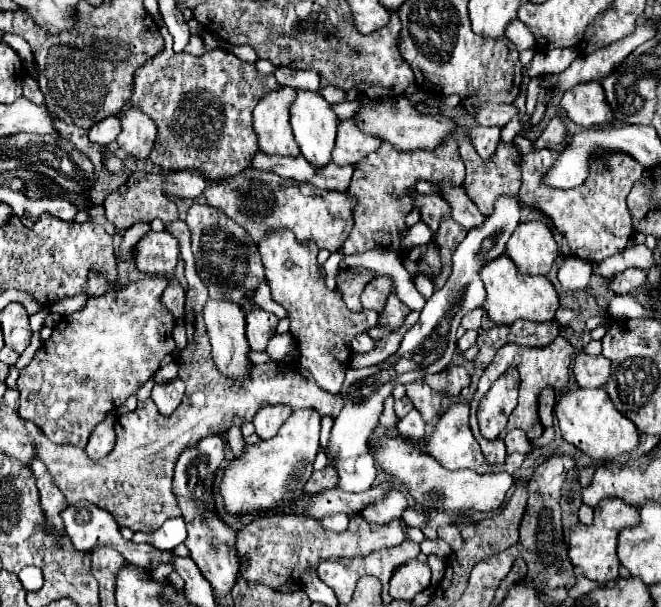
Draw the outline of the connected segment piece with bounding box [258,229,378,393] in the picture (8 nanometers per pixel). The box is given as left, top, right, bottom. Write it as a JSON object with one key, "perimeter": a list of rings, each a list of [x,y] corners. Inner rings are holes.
{"perimeter":[[[276,229],[266,233],[266,237],[258,245],[258,251],[264,263],[266,283],[270,287],[272,299],[290,313],[290,333],[294,335],[300,349],[298,365],[306,367],[314,375],[320,389],[328,393],[340,393],[344,371],[350,359],[350,339],[374,327],[378,321],[378,313],[348,311],[340,291],[330,291],[322,283],[322,273],[316,261],[316,243],[300,243],[288,229]]]}

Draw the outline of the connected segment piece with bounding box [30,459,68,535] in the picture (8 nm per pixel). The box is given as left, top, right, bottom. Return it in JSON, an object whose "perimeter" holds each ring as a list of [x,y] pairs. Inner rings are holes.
{"perimeter":[[[32,459],[30,469],[32,469],[34,477],[38,479],[38,489],[40,489],[40,497],[42,497],[42,509],[44,509],[44,513],[48,517],[48,523],[54,525],[54,533],[60,535],[60,531],[64,529],[60,513],[68,505],[66,499],[64,499],[64,493],[56,487],[52,475],[48,473],[48,469],[44,467],[44,463],[40,459]]]}

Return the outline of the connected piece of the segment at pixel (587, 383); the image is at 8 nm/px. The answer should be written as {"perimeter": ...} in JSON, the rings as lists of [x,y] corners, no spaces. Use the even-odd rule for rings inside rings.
{"perimeter":[[[576,353],[572,361],[572,375],[580,387],[602,387],[610,377],[612,363],[604,355],[588,355]]]}

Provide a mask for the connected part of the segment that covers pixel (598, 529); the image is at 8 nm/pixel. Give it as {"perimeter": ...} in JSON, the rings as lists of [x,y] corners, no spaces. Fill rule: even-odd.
{"perimeter":[[[604,499],[594,507],[594,521],[592,525],[574,525],[570,529],[570,541],[568,541],[568,557],[572,561],[572,565],[586,575],[592,581],[602,583],[610,583],[618,579],[618,569],[620,569],[620,561],[616,555],[616,537],[620,533],[620,529],[624,527],[634,527],[638,523],[638,511],[632,505],[626,505],[620,499]]]}

